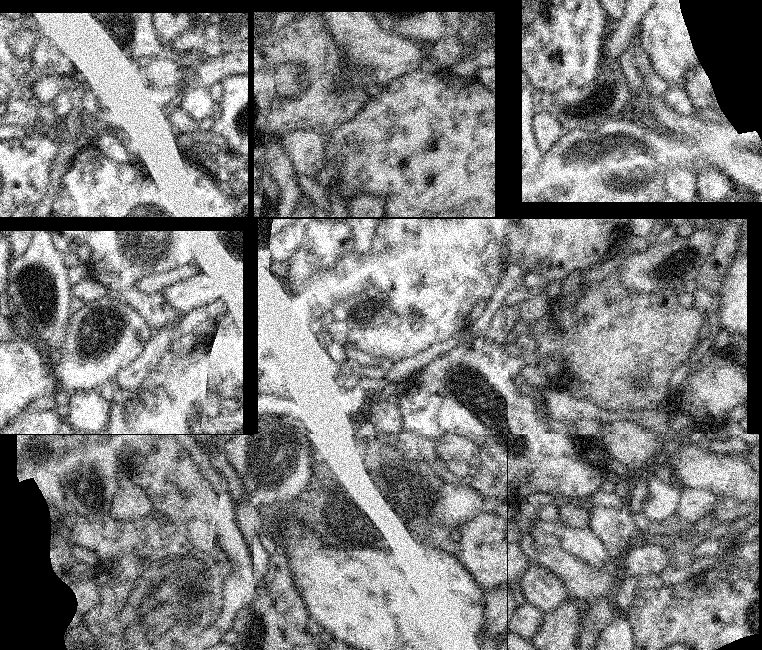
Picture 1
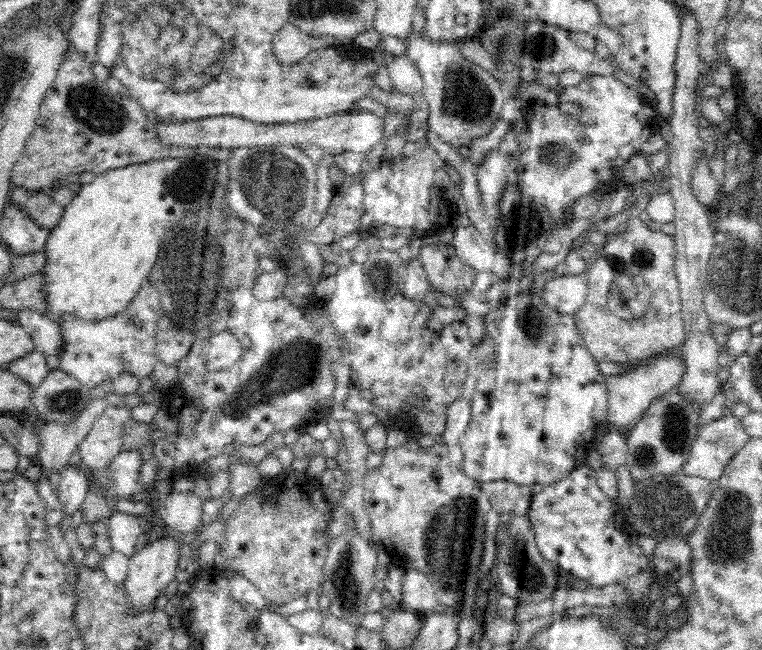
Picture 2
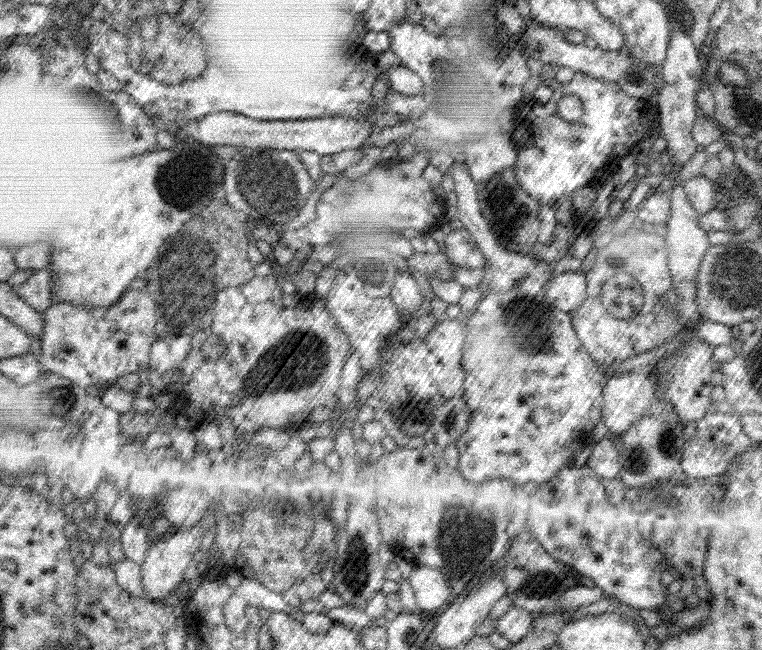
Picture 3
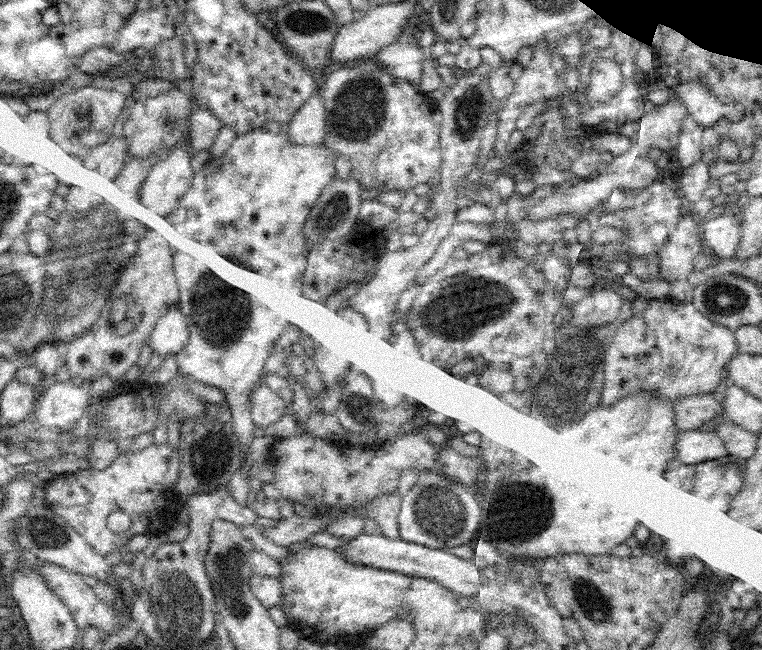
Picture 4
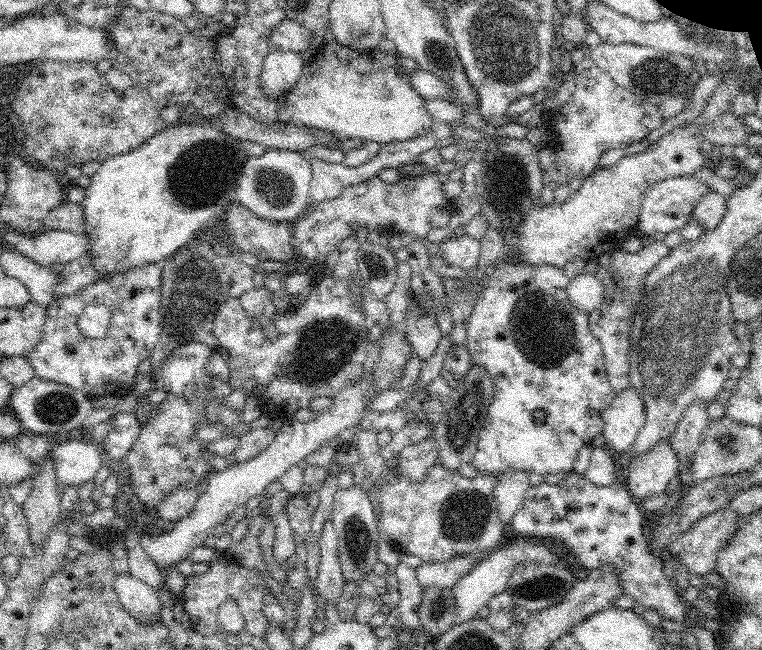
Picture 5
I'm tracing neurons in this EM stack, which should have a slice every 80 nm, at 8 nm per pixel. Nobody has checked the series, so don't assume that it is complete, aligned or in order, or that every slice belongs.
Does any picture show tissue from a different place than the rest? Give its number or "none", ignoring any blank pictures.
none

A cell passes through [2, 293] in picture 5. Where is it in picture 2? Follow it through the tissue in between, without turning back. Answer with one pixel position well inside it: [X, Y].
[45, 332]

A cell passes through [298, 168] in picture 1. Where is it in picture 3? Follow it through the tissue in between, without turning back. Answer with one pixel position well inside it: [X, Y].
[567, 291]

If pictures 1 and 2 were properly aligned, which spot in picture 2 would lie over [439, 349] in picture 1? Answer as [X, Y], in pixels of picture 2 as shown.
[327, 349]

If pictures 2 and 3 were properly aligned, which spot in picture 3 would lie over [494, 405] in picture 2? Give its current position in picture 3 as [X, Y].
[487, 404]

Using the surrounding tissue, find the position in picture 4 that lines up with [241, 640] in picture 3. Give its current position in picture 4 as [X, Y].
[607, 56]

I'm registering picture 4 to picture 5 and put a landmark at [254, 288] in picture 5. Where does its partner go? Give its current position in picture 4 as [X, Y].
[500, 390]

